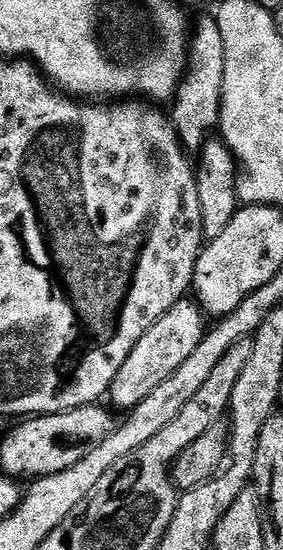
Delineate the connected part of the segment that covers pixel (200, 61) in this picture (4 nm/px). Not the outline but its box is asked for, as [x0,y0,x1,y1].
[171,16,224,152]

